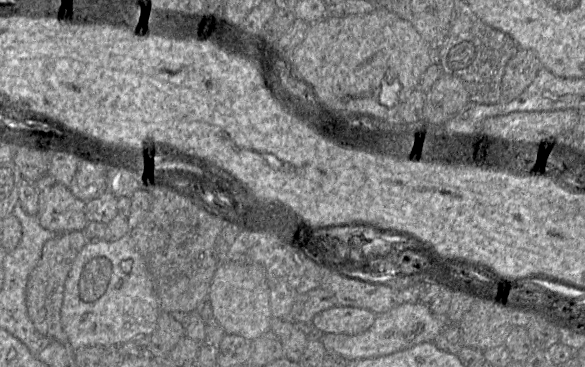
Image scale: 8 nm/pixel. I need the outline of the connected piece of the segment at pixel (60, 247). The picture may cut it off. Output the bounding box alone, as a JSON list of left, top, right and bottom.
[26,231,87,344]

